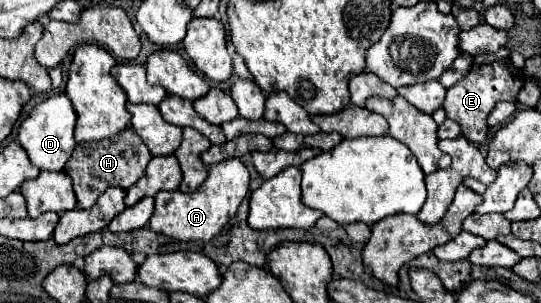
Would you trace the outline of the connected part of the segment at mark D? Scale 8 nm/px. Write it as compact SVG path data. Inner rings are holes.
M58 93L42 103L38 103L30 115L20 123L16 141L26 149L30 161L38 167L38 169L46 169L46 171L62 171L68 157L72 155L72 149L76 145L74 141L74 123L76 123L76 115L74 115L74 107L70 103L70 99L64 93Z

